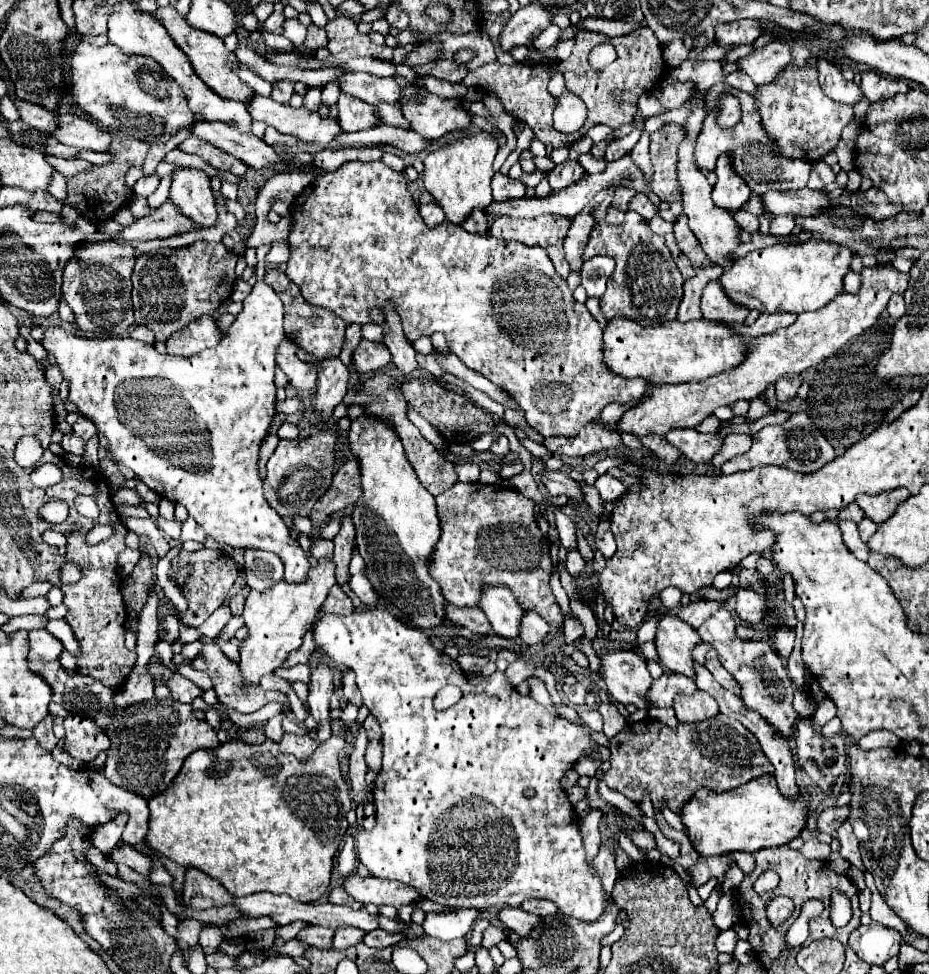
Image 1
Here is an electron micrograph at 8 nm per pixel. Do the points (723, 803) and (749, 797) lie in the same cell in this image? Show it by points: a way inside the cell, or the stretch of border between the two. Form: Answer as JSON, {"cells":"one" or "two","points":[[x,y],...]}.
{"cells":"one","points":[[742,806]]}

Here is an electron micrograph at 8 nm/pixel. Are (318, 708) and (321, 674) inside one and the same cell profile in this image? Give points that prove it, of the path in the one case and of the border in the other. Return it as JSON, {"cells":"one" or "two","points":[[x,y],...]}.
{"cells":"one","points":[[322,692]]}

